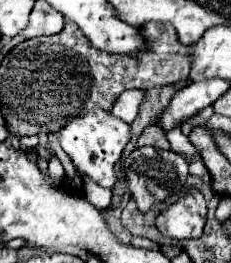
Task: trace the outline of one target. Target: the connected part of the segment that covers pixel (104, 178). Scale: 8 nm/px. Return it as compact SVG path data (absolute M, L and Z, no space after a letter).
M89 110L85 116L71 120L57 134L59 134L61 148L69 156L69 160L73 162L75 170L79 174L89 176L99 186L111 190L113 184L117 182L115 166L117 166L117 162L119 162L119 158L121 158L127 142L131 140L131 128L129 128L129 124L123 122L121 118L115 118L111 112Z

